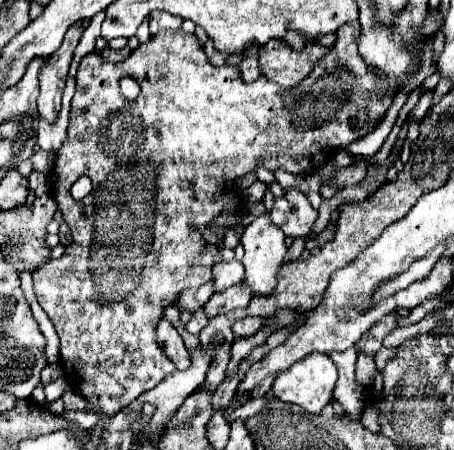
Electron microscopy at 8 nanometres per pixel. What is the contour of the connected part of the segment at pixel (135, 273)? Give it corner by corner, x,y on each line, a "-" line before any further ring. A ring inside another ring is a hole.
358,21
346,23
344,27
340,27
336,31
336,35
338,35
336,45
346,45
346,49
336,49
334,47
320,61
320,67
324,67
324,69
316,67
316,71
312,71
310,77
304,83
300,83
298,87
294,87
290,91
288,89
276,89
274,91
274,83
270,83
264,77
258,77
256,83
244,83
244,81
240,81
240,69
238,67
230,67
230,65
214,67
206,59
204,49
198,43
196,35
186,33
182,29
178,29
178,31
160,31
148,43
140,45
138,49
134,49
130,53
130,57
120,61
120,63
108,63
98,53
84,55
84,59
80,61
78,73
76,73
76,95
72,99
70,125
68,125
68,131
66,131
66,141
60,147
60,151
56,153
56,161
54,161
54,175
56,175
54,177
54,187
56,187
54,201
56,201
60,213
64,215
64,219
66,219
66,223
68,223
68,227
72,231
72,243
66,245
66,249
64,249
60,259
48,261
32,277
34,277
34,295
36,295
38,303
40,303
40,307
46,311
46,315
54,323
56,333
60,337
60,361
64,363
62,365
64,375
66,375
66,379
72,379
70,385
80,395
84,395
84,399
88,401
88,407
102,409
106,415
116,415
116,411
120,411
120,407
126,407
128,403
132,403
132,399
138,399
144,391
156,387
156,383
164,381
166,375
176,371
174,363
168,357
164,357
164,351
160,351
160,345
156,343
156,323
160,323
164,309
168,305
176,303
176,295
180,295
180,291
196,289
202,283
212,279
212,265
218,259
219,246
223,245
223,242
219,242
219,245
206,245
206,241
200,231
202,231
202,227
208,227
216,219
216,215
222,211
222,207
229,206
230,201
233,201
226,199
232,199
237,195
237,192
228,192
228,188
231,191
236,189
234,184
230,184
230,182
233,183
238,177
250,173
256,165
264,167
268,171
274,171
276,167
282,167
282,169
286,169
286,171
290,171
294,175
306,173
306,171
312,169
314,163
326,161
336,149
342,149
344,145
348,145
348,143
358,139
360,133
350,129
350,119
352,119
352,115
356,115
356,111
360,107
368,109
370,127
374,127
376,121
380,121
386,115
386,111
390,109
392,99
388,95
396,89
396,83
394,81
390,83
386,79
380,79
378,75
374,77
372,73
368,73
366,63
360,59
360,55
356,51
356,43
360,39
360,23
-
122,77
132,77
132,79
138,81
138,85
142,87
138,99
128,101
128,99
122,97
122,93
118,89
118,81
-
82,175
88,175
92,179
94,191
92,191
92,195
84,197
82,201
76,201
70,195
70,187

